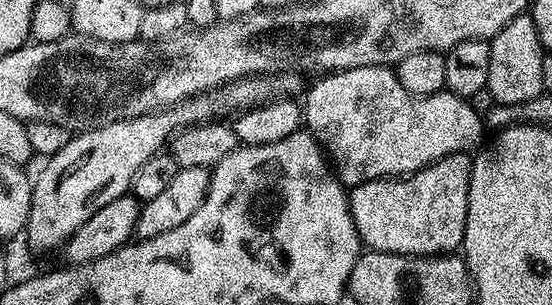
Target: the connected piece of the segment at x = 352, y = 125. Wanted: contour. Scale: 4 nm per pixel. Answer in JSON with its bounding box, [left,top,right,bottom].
[302,66,484,187]

